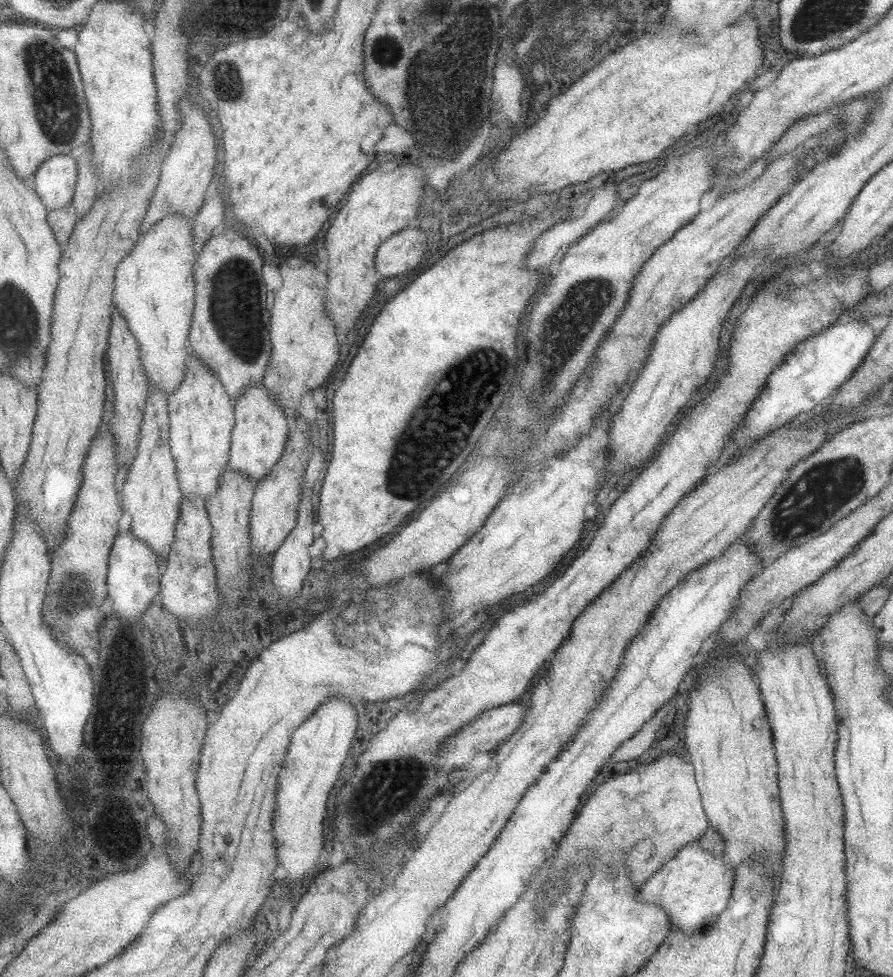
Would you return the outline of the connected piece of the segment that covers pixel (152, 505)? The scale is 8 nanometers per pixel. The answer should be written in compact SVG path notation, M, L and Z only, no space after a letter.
M151 388L152 392L145 407L144 421L140 434L139 452L133 461L126 481L122 486L122 502L133 518L131 530L137 538L148 542L155 550L161 567L168 565L168 556L176 541L176 528L180 520L184 491L181 488L177 461L172 454L170 432L172 422L166 392Z

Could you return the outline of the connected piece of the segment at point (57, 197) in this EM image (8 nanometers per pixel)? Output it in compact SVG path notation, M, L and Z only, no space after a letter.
M71 153L56 154L40 166L32 185L49 211L74 204L79 182L78 160Z

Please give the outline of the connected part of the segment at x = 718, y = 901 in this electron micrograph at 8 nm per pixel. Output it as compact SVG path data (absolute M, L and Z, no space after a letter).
M693 842L683 845L673 858L637 888L637 899L660 906L670 926L689 936L717 920L728 903L733 879L733 870L725 868L721 856L713 856Z

